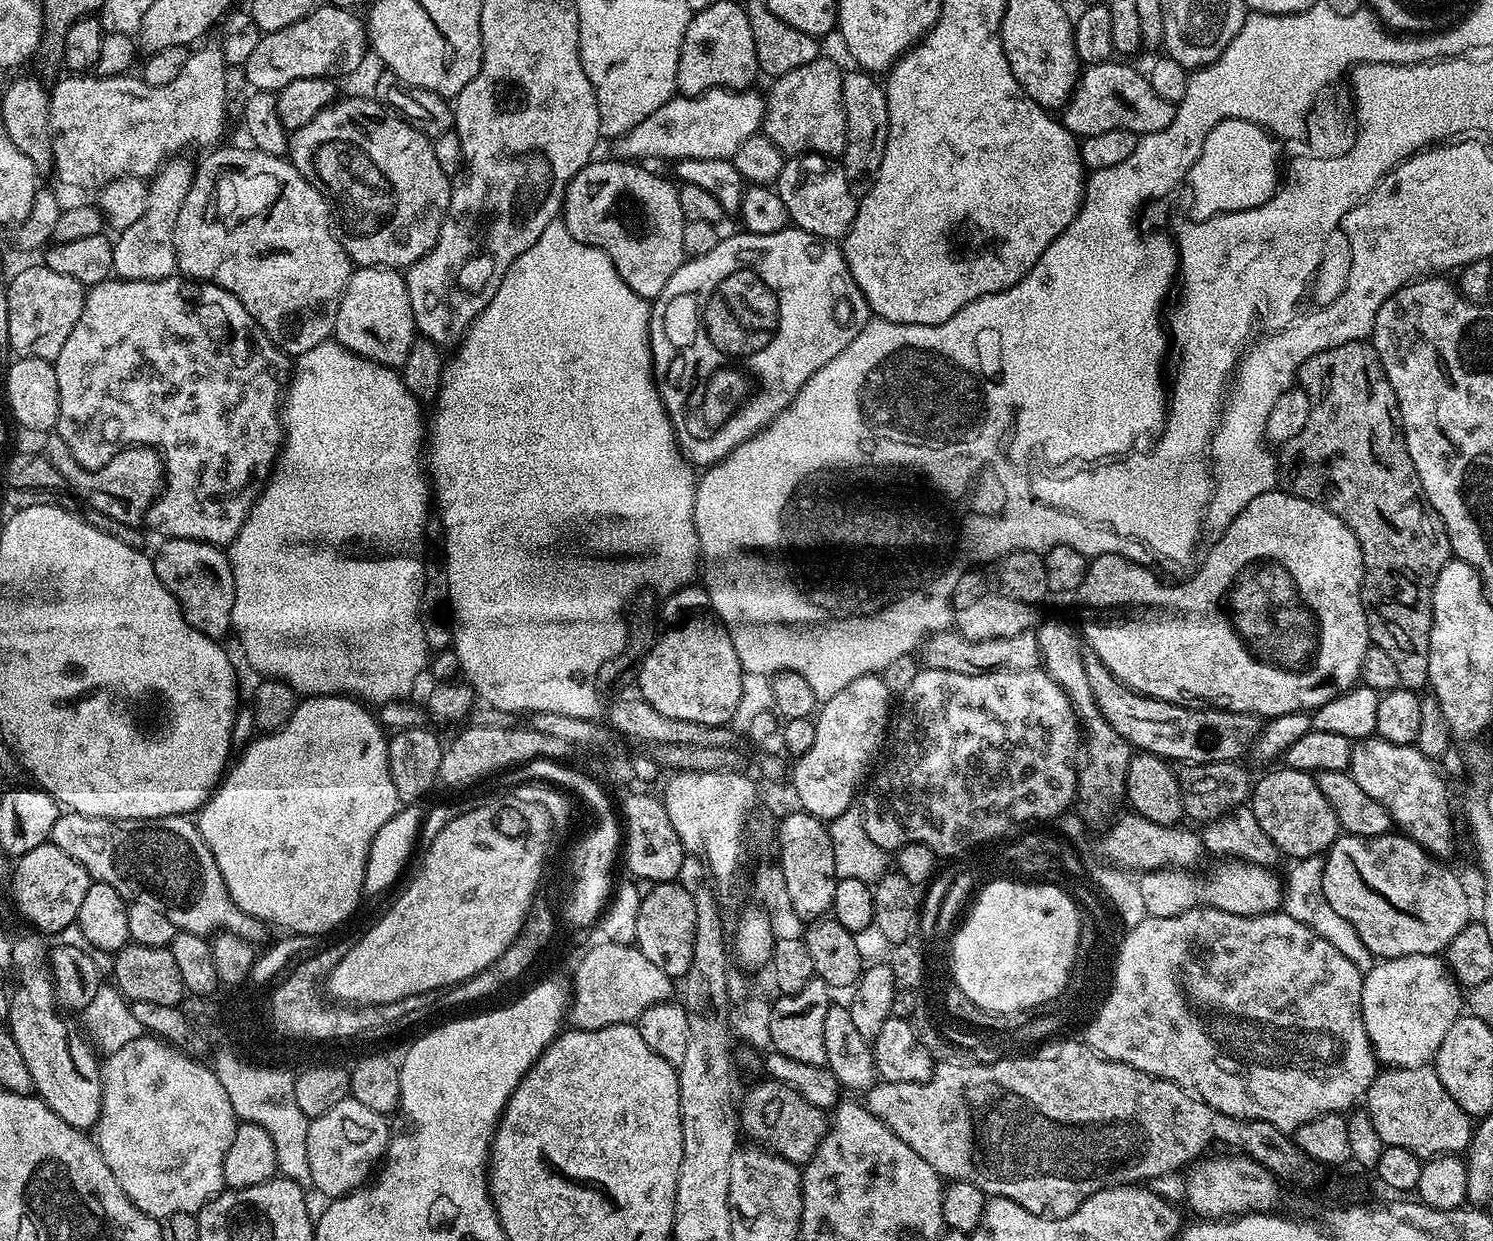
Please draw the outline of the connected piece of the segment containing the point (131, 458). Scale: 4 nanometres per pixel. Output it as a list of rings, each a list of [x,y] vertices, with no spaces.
[[[52,434],[42,449],[43,455],[52,463],[54,470],[62,474],[69,489],[85,500],[88,508],[98,510],[102,514],[110,514],[114,522],[139,525],[148,515],[148,507],[161,495],[166,484],[164,457],[151,446],[133,446],[123,448],[106,466],[101,468],[83,468],[70,454],[70,446],[62,442],[62,438]]]

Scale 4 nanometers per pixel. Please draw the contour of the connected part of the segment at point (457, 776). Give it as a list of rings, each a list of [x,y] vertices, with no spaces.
[[[484,724],[481,728],[468,728],[460,732],[452,741],[447,741],[442,762],[440,763],[439,783],[449,784],[452,788],[468,788],[495,772],[524,765],[528,760],[548,759],[567,761],[570,745],[563,738],[554,738],[551,734],[542,734],[531,726],[524,728],[491,728]]]

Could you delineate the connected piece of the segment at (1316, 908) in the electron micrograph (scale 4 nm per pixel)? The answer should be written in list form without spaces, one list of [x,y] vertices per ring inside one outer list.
[[[1323,855],[1319,856],[1308,856],[1306,859],[1300,859],[1295,861],[1292,865],[1290,870],[1290,874],[1286,876],[1285,881],[1285,896],[1284,896],[1284,903],[1282,905],[1282,910],[1287,913],[1288,916],[1292,918],[1296,918],[1298,921],[1302,922],[1304,925],[1310,926],[1318,935],[1322,938],[1326,938],[1328,942],[1332,946],[1337,946],[1338,950],[1342,952],[1346,956],[1346,958],[1350,958],[1351,961],[1354,962],[1356,966],[1360,969],[1361,972],[1368,971],[1373,967],[1376,963],[1375,959],[1372,955],[1372,952],[1363,942],[1362,938],[1358,935],[1358,930],[1354,929],[1354,926],[1343,918],[1340,914],[1337,914],[1334,911],[1330,902],[1326,898],[1325,890],[1322,888],[1322,876],[1325,874],[1325,860]]]

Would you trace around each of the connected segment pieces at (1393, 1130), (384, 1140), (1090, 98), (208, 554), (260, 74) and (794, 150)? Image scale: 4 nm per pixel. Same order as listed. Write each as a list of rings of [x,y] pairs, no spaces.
[[[1388,1066],[1377,1071],[1376,1077],[1368,1087],[1366,1093],[1366,1113],[1372,1119],[1374,1130],[1378,1132],[1379,1138],[1385,1146],[1402,1146],[1402,1150],[1410,1150],[1415,1156],[1431,1158],[1441,1154],[1460,1154],[1472,1143],[1474,1131],[1473,1117],[1468,1116],[1446,1094],[1446,1086],[1438,1078],[1435,1067],[1425,1066],[1422,1068],[1400,1068]]]
[[[351,1098],[338,1102],[338,1106],[330,1106],[326,1114],[311,1117],[306,1134],[311,1187],[317,1188],[327,1198],[347,1196],[361,1187],[373,1175],[374,1169],[388,1151],[390,1131],[384,1120],[387,1119],[381,1113]]]
[[[1105,62],[1103,64],[1090,64],[1083,69],[1082,75],[1076,86],[1076,91],[1073,92],[1071,100],[1068,101],[1066,107],[1063,109],[1062,112],[1062,123],[1064,127],[1071,130],[1072,135],[1077,138],[1093,136],[1094,134],[1102,134],[1106,130],[1118,130],[1119,128],[1125,128],[1126,130],[1130,130],[1131,132],[1135,132],[1137,134],[1147,134],[1150,132],[1161,132],[1162,130],[1166,130],[1166,126],[1170,126],[1170,122],[1174,122],[1174,118],[1176,117],[1177,105],[1171,104],[1170,101],[1166,98],[1158,98],[1158,94],[1154,94],[1154,90],[1150,86],[1147,75],[1145,75],[1145,73],[1141,71],[1141,69],[1139,72],[1138,69],[1131,68],[1131,66],[1128,65],[1131,63],[1128,62],[1120,62],[1124,64],[1112,63],[1113,62]]]
[[[168,538],[163,541],[160,553],[154,556],[152,565],[166,590],[180,601],[186,622],[202,634],[213,638],[229,635],[234,610],[234,574],[231,559],[223,547],[207,544],[201,540],[177,540]]]
[[[321,3],[313,8],[312,12],[306,14],[292,26],[286,26],[286,30],[274,30],[265,32],[260,37],[258,46],[254,46],[254,54],[243,65],[246,78],[252,84],[253,89],[258,92],[277,93],[290,82],[298,78],[314,78],[322,76],[325,78],[337,78],[352,72],[364,60],[364,51],[369,51],[370,36],[366,31],[366,24],[359,20],[355,11],[347,8],[337,8],[335,3]]]
[[[817,58],[814,62],[806,62],[806,66],[798,66],[798,70],[790,70],[790,74],[782,74],[771,81],[772,89],[766,92],[764,106],[763,135],[769,136],[785,154],[819,154],[836,158],[843,153],[846,142],[846,110],[842,102],[842,78],[844,72],[832,60]]]

